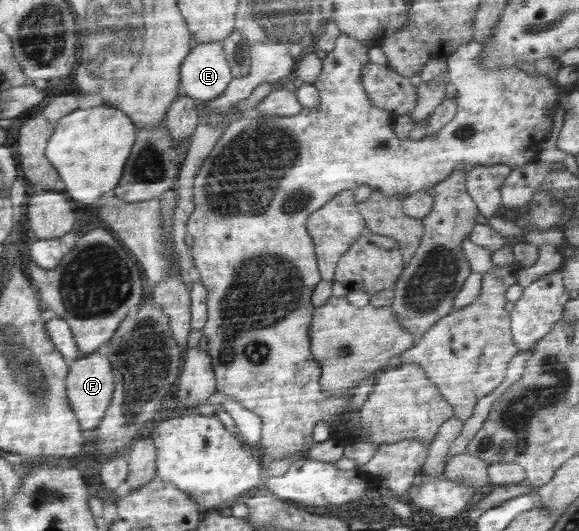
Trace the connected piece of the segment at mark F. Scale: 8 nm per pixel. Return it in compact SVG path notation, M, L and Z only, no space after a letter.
M100 351L84 355L71 365L67 380L69 397L84 430L97 430L106 418L109 408L113 405L114 393L117 392L117 372L113 361Z

